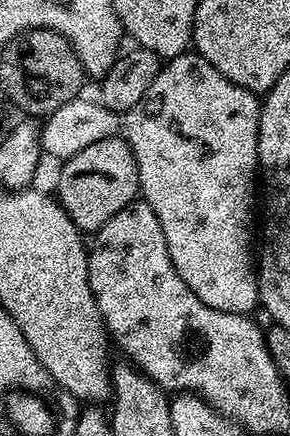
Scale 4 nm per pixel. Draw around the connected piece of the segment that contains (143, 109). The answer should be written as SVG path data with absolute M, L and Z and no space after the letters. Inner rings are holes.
M188 50L181 56L170 57L170 59L162 65L160 72L157 74L157 78L154 78L153 84L149 86L149 90L146 90L141 100L129 110L120 113L112 112L106 105L100 103L98 99L83 99L84 98L76 98L65 102L65 106L53 110L51 115L42 121L41 131L39 133L39 143L42 151L46 153L46 155L48 152L49 155L56 156L56 161L62 162L68 160L73 154L85 150L85 146L93 146L93 142L119 135L133 150L133 158L137 162L137 170L139 171L139 187L141 189L142 199L146 200L149 206L153 206L153 214L157 214L157 218L161 222L161 230L165 234L165 242L169 246L171 265L175 267L177 274L181 274L185 286L189 286L189 290L193 290L193 294L197 294L197 298L201 298L201 302L205 306L213 306L213 310L225 310L229 314L241 314L242 316L254 313L254 308L258 309L260 307L257 260L253 255L253 248L251 252L251 227L253 227L254 224L256 227L257 224L260 97L256 95L256 93L245 90L233 82L229 82L229 78L225 78L225 74L221 74L212 64L205 62L205 58L200 56L198 52Z

